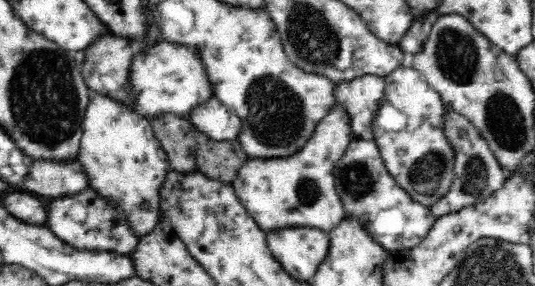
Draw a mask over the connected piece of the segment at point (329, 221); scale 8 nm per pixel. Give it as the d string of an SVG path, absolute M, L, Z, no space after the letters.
M334 106L326 118L322 120L302 152L290 158L274 158L274 160L247 159L238 169L238 176L230 183L234 192L256 225L266 234L282 232L296 228L314 228L330 233L346 217L337 195L334 171L337 163L349 148L352 140L350 118L342 106Z

